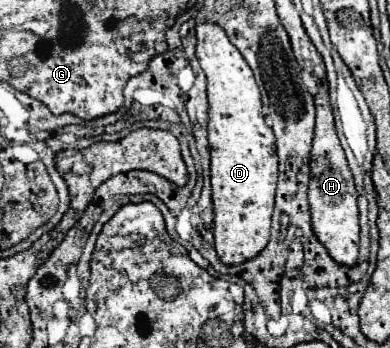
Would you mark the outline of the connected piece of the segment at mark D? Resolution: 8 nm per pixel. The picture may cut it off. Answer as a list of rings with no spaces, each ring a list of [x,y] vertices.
[[[215,23],[197,25],[197,59],[207,75],[209,97],[209,149],[211,149],[211,197],[215,205],[215,251],[225,265],[237,265],[257,257],[267,241],[273,213],[273,197],[277,185],[277,153],[273,129],[265,123],[261,113],[261,95],[255,85],[253,71],[245,63],[237,47],[227,39],[225,31]]]

